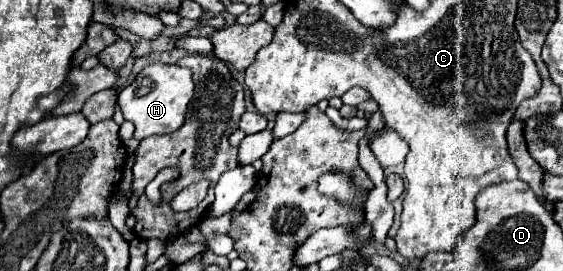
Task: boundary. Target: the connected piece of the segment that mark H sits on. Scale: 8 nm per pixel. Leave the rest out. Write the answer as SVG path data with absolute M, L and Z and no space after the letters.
M148 65L144 67L138 77L118 93L118 105L124 113L124 119L132 121L136 125L134 139L142 141L150 135L162 135L162 133L174 133L178 127L182 127L186 119L188 103L194 95L194 83L188 69L180 65Z

